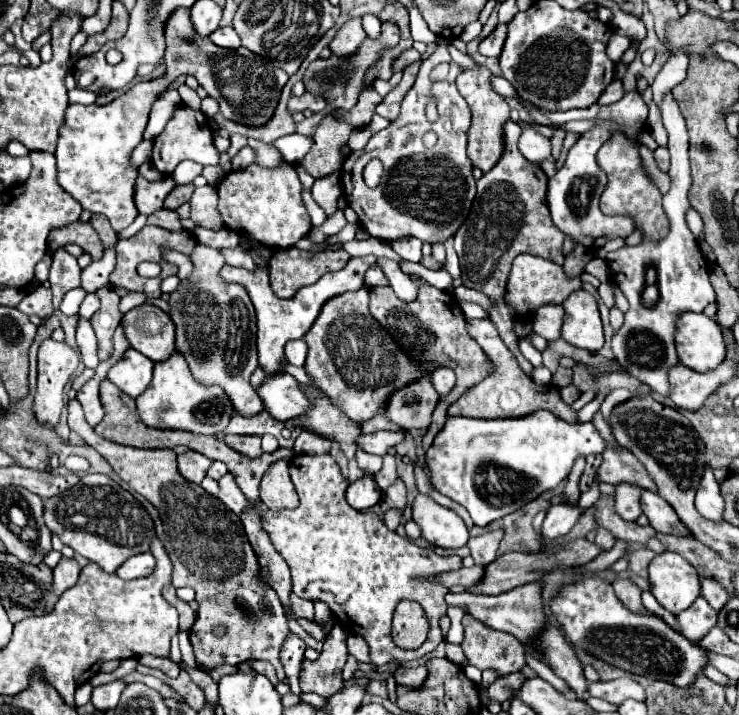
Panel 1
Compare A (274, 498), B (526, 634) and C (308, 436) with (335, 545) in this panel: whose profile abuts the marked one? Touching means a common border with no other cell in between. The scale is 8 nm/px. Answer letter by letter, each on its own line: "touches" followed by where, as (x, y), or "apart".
A: touches (295, 491)
B: touches (444, 599)
C: touches (311, 454)

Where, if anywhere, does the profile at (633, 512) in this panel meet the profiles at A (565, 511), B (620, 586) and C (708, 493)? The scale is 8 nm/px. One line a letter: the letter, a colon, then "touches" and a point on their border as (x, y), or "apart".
A: apart
B: apart
C: apart

